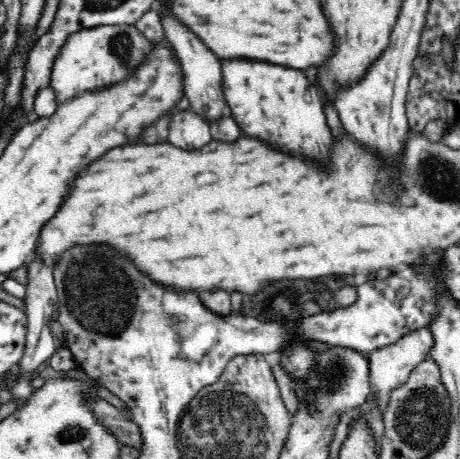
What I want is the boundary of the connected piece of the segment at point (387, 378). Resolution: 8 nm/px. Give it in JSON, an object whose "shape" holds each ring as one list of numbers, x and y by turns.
{"shape":[[423,328,406,336,403,336,396,343,368,353,371,391,376,394,376,403,380,409,389,405,391,392,406,383,410,372,424,360,429,358,429,351,434,345,434,336,427,328]]}

